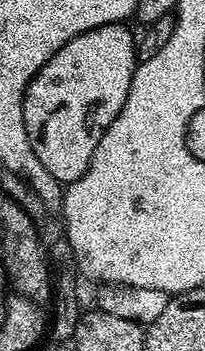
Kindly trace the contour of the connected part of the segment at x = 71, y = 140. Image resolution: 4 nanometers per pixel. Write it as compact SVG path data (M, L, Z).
M124 23L99 26L95 30L87 30L67 46L63 46L35 74L35 78L27 86L23 102L23 122L27 126L27 134L31 146L35 150L35 158L43 162L43 170L51 174L62 186L74 184L87 170L91 162L91 154L95 154L95 146L99 146L99 138L115 122L119 110L123 110L123 102L127 102L127 94L131 90L131 78L137 69L138 41L135 34Z

